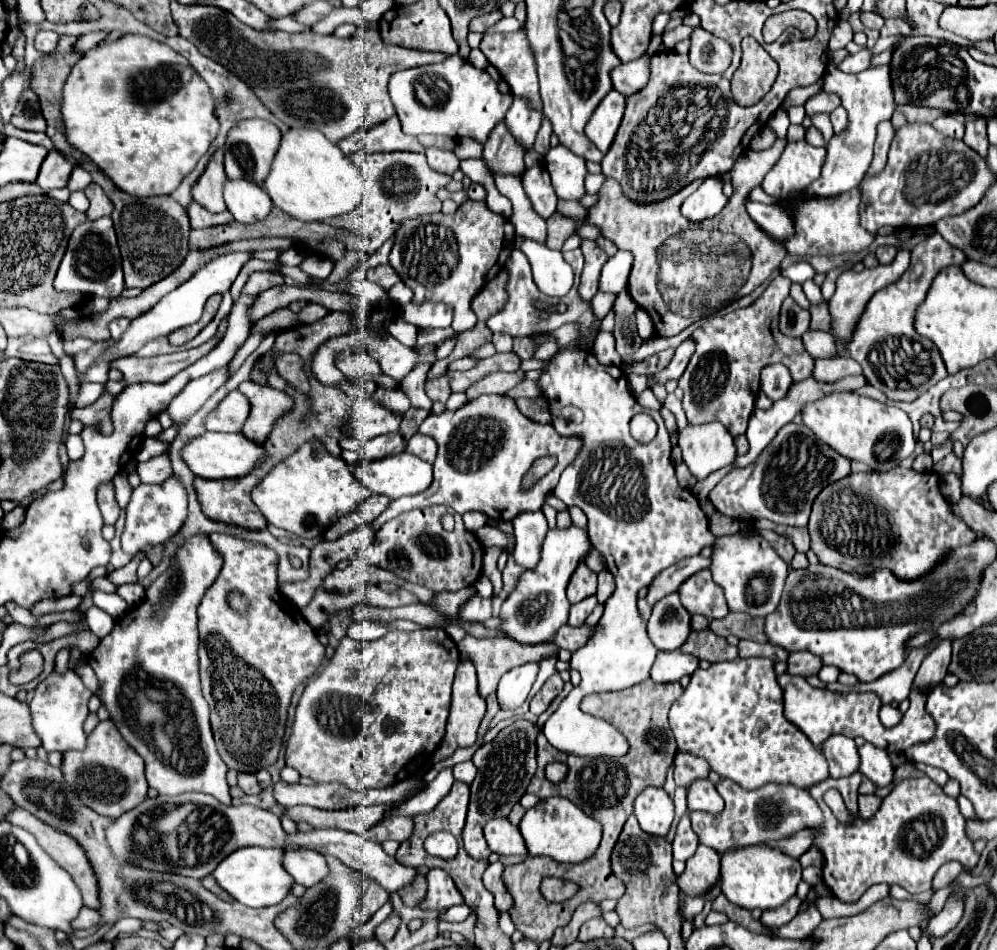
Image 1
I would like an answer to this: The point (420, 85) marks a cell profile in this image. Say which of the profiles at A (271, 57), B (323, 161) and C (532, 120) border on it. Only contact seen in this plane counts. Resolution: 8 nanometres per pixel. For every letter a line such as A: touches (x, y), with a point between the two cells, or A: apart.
A: touches (407, 69)
B: apart
C: touches (508, 109)

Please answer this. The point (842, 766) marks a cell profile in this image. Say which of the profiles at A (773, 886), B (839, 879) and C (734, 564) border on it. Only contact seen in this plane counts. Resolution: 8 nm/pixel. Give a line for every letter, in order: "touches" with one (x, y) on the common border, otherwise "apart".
A: apart
B: touches (843, 776)
C: apart

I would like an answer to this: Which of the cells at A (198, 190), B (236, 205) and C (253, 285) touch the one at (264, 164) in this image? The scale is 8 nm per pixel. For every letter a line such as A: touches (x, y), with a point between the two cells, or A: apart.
A: touches (223, 164)
B: touches (245, 179)
C: apart

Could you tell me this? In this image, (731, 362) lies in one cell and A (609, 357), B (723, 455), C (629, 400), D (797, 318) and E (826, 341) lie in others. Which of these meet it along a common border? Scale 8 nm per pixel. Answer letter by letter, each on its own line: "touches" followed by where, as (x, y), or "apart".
A: apart
B: touches (715, 422)
C: apart
D: touches (778, 322)
E: touches (807, 349)

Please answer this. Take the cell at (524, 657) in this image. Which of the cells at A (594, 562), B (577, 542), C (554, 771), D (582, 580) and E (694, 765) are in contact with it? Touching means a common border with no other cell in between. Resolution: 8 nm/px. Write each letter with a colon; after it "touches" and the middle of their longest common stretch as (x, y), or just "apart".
A: apart
B: touches (528, 644)
C: apart
D: apart
E: apart

